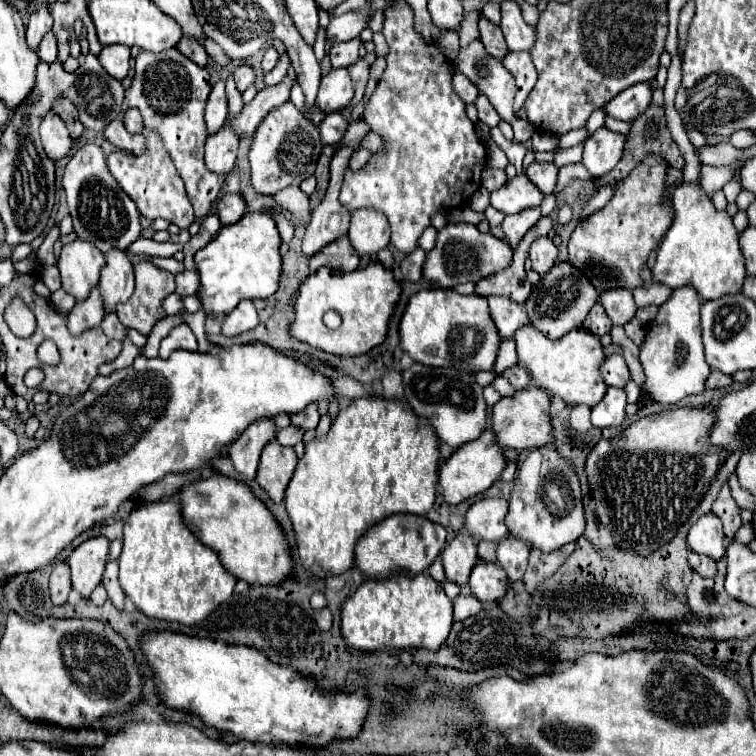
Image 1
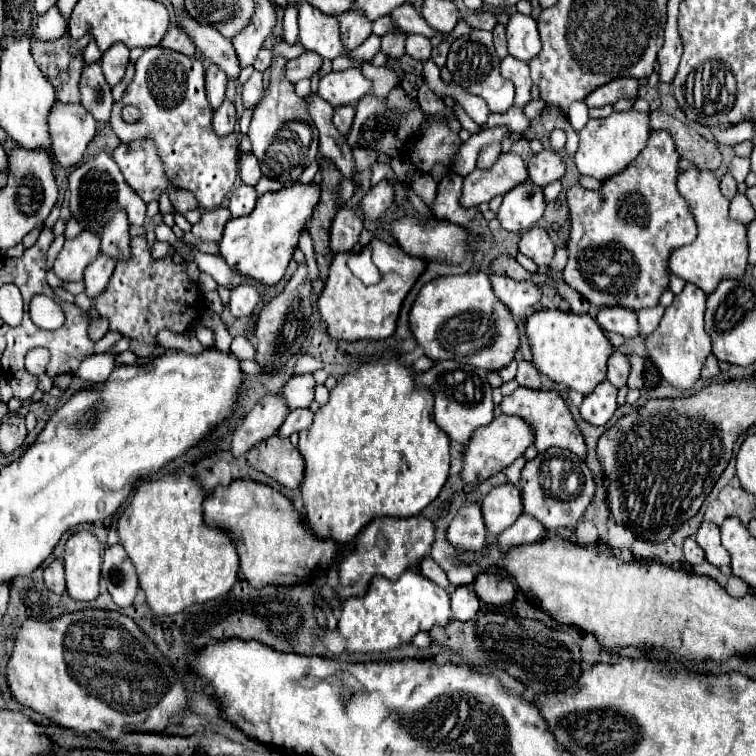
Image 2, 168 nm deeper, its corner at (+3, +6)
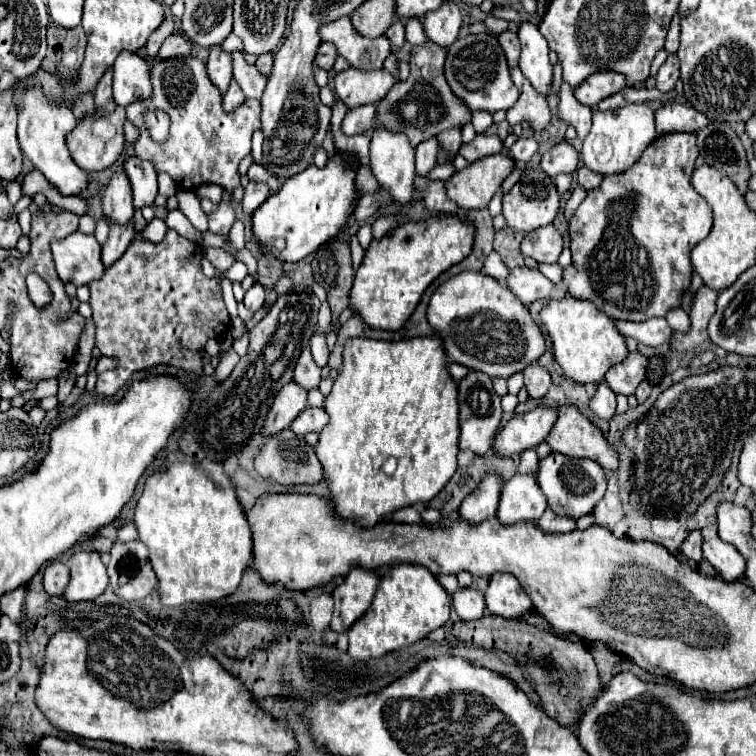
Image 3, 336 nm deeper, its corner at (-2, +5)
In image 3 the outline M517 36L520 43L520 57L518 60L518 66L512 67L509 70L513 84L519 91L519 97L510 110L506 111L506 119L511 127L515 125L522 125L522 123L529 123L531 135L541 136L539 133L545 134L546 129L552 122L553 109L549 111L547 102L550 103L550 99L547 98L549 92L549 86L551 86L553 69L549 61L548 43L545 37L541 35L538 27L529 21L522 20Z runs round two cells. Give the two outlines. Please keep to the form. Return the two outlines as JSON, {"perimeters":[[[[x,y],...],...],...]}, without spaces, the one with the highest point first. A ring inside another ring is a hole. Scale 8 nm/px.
{"perimeters":[[[[522,20],[517,36],[520,43],[518,66],[533,87],[546,97],[551,86],[553,69],[549,61],[548,43],[538,27],[529,21]]],[[[515,66],[509,70],[513,84],[519,91],[519,97],[510,110],[506,111],[506,119],[511,127],[529,123],[531,135],[541,136],[552,122],[553,109],[549,111],[547,102],[550,99],[541,95],[532,83],[523,75],[521,68]]]]}

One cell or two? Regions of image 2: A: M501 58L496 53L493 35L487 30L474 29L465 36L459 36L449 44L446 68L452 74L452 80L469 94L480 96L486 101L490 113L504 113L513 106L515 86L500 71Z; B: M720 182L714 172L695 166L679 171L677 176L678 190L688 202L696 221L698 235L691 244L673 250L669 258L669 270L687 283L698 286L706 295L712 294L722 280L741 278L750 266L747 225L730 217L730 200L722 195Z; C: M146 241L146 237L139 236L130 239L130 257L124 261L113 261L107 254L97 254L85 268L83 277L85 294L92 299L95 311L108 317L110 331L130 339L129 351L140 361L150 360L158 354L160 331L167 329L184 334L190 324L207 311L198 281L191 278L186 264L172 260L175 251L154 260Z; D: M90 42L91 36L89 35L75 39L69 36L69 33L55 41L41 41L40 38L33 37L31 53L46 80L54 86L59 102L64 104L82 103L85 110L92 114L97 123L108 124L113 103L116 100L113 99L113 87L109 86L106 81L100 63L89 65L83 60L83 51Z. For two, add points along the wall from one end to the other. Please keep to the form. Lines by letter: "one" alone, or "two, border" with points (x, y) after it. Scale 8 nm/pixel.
A: one
B: one
C: two, border (117, 261), (103, 291), (92, 299)
D: two, border (85, 63), (78, 82), (81, 102)

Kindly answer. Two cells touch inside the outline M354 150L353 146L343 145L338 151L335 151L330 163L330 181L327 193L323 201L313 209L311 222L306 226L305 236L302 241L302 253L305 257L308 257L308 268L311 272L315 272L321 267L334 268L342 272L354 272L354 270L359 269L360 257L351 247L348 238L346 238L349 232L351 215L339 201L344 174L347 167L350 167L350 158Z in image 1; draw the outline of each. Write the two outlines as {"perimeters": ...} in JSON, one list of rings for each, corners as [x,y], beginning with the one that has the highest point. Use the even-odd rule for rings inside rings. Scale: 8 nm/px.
{"perimeters":[[[[343,145],[338,151],[335,151],[335,155],[332,156],[330,163],[330,181],[327,188],[327,193],[323,198],[323,201],[313,209],[311,222],[306,226],[305,236],[303,238],[302,253],[305,257],[314,255],[319,252],[327,244],[338,240],[339,238],[347,237],[349,232],[351,215],[347,211],[347,208],[339,201],[339,193],[342,186],[344,174],[347,171],[347,167],[350,167],[350,158],[354,153],[355,148],[350,145]]],[[[344,237],[330,242],[319,252],[308,256],[308,268],[311,272],[315,272],[321,267],[334,268],[342,272],[354,272],[359,269],[359,258],[348,238]]]]}

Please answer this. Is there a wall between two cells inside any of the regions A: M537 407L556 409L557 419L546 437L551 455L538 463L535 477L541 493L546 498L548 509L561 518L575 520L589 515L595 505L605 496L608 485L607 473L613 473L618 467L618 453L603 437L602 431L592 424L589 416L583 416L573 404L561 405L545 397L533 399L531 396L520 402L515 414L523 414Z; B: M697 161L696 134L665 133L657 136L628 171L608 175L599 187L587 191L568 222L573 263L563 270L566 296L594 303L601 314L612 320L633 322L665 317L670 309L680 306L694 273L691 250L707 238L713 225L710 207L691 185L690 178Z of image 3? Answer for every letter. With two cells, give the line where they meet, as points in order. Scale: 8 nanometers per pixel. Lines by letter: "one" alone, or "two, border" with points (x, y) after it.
A: two, border (552, 453), (557, 452), (570, 456), (591, 458), (607, 472)
B: one

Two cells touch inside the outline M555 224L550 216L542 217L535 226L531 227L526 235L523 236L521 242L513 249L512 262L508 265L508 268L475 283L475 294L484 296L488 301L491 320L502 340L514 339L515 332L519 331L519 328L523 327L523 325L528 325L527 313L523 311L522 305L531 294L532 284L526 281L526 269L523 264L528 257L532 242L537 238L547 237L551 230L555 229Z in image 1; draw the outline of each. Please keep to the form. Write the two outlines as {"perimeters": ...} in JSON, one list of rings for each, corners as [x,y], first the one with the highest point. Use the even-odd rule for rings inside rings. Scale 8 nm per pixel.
{"perimeters":[[[[550,216],[542,217],[513,249],[512,262],[508,268],[475,283],[475,294],[486,299],[489,296],[504,296],[514,301],[514,304],[523,305],[532,290],[532,284],[526,281],[526,269],[523,265],[529,248],[537,238],[547,237],[555,229],[555,224]]],[[[489,296],[487,299],[489,313],[496,332],[502,340],[514,339],[515,332],[523,325],[528,325],[527,313],[520,304],[504,296]]]]}

